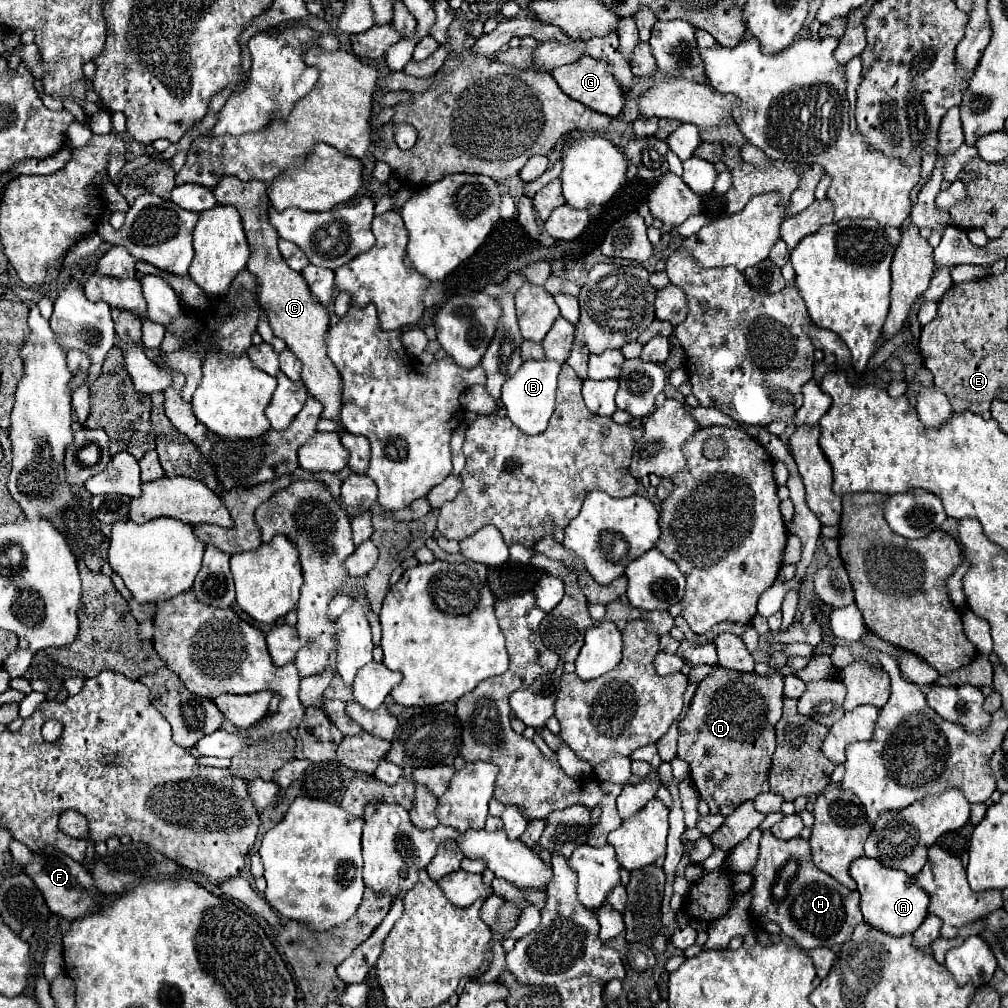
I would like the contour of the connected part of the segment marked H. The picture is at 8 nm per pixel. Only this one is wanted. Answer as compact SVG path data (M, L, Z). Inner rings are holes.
M766 830L760 840L760 858L752 876L752 914L762 924L776 922L782 932L804 950L842 946L862 922L862 914L858 912L860 894L818 870L810 858L810 844L802 838L780 840L772 836L772 830Z

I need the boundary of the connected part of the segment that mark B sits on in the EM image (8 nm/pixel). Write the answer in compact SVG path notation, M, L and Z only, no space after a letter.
M528 360L524 362L518 372L506 380L502 386L502 404L508 410L508 418L512 424L522 430L524 434L540 434L554 412L554 400L556 400L556 378L560 372L560 362L556 360Z

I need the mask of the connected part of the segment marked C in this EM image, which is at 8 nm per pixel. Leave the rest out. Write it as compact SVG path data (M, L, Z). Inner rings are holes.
M234 176L222 178L218 188L214 188L214 196L218 204L230 204L236 206L236 210L242 216L244 222L244 232L248 238L250 246L250 260L248 260L248 272L252 272L258 278L258 304L266 312L270 320L270 328L274 336L282 338L286 346L298 356L302 362L302 382L306 384L310 396L314 396L322 406L322 418L332 420L338 424L338 434L342 436L346 430L340 422L340 404L342 404L342 376L334 368L332 360L328 358L328 326L330 326L330 316L328 310L318 304L318 300L312 296L306 280L302 278L300 272L294 272L286 260L282 260L282 254L278 250L278 232L270 224L270 200L266 196L268 184L260 180L252 182L242 182Z

